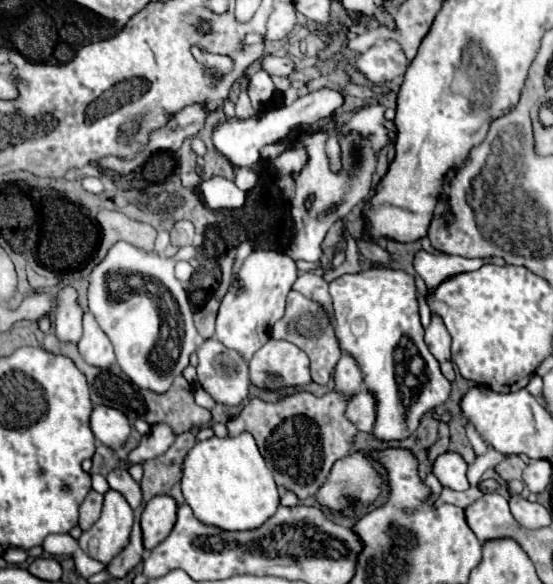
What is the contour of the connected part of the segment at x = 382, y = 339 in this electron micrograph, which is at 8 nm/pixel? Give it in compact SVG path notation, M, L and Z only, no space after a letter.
M373 266L357 274L343 274L335 278L329 284L329 294L333 298L333 310L335 310L335 322L337 322L335 334L339 338L341 350L351 354L359 362L365 376L363 378L365 386L377 398L377 422L375 422L373 434L385 442L405 440L417 430L419 418L425 412L433 410L435 406L443 404L451 390L451 384L445 380L445 376L439 370L439 362L429 354L423 342L423 326L419 322L417 290L415 290L413 276L409 276L403 270Z

